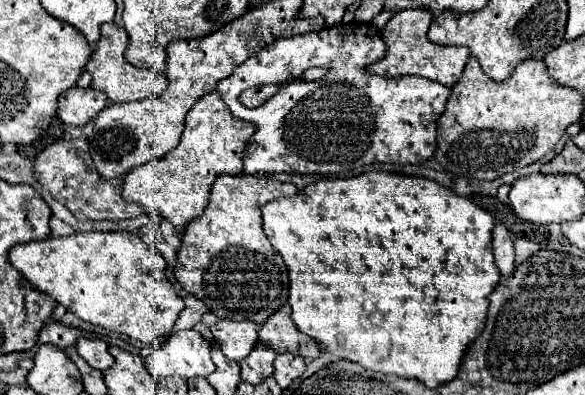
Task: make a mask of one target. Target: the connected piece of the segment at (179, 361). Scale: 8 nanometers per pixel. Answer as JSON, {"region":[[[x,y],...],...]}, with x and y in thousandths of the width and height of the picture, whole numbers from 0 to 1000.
{"region":[[[332,833],[291,848],[277,878],[256,894],[250,929],[267,954],[304,949],[311,959],[352,954],[369,934],[359,909],[359,868]]]}

